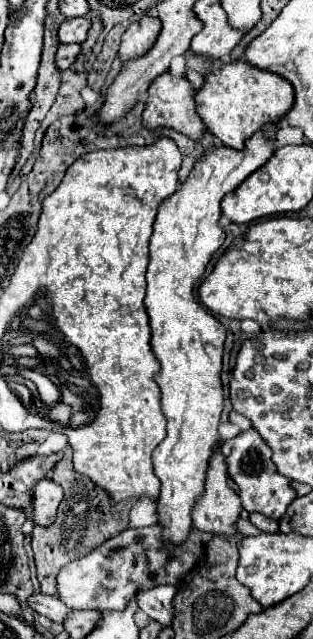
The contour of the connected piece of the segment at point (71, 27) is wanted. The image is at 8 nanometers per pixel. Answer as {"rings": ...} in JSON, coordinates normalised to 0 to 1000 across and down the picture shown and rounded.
{"rings":[[[246,27],[246,30],[208,30],[188,42],[188,64],[195,67],[265,67],[278,61],[278,49],[291,42],[291,30]]]}

